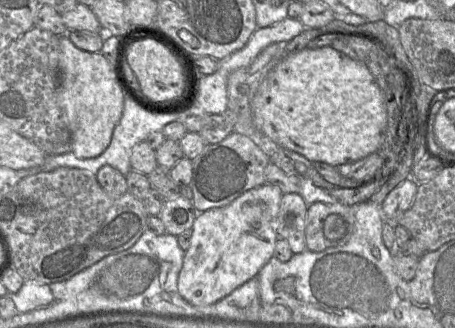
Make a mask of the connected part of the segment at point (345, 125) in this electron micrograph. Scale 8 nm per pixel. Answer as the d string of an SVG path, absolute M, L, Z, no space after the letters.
M330 46L304 48L278 63L254 95L252 114L258 130L280 147L334 167L376 152L387 128L384 97L366 64Z

